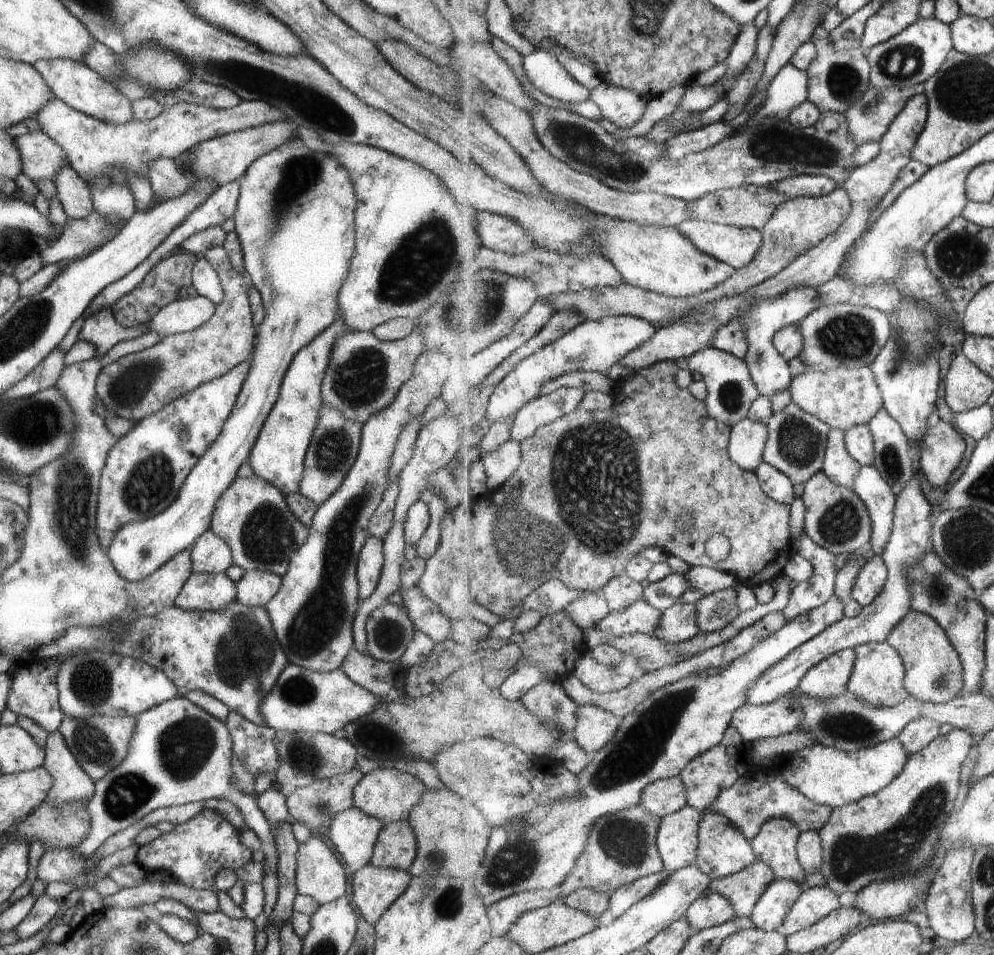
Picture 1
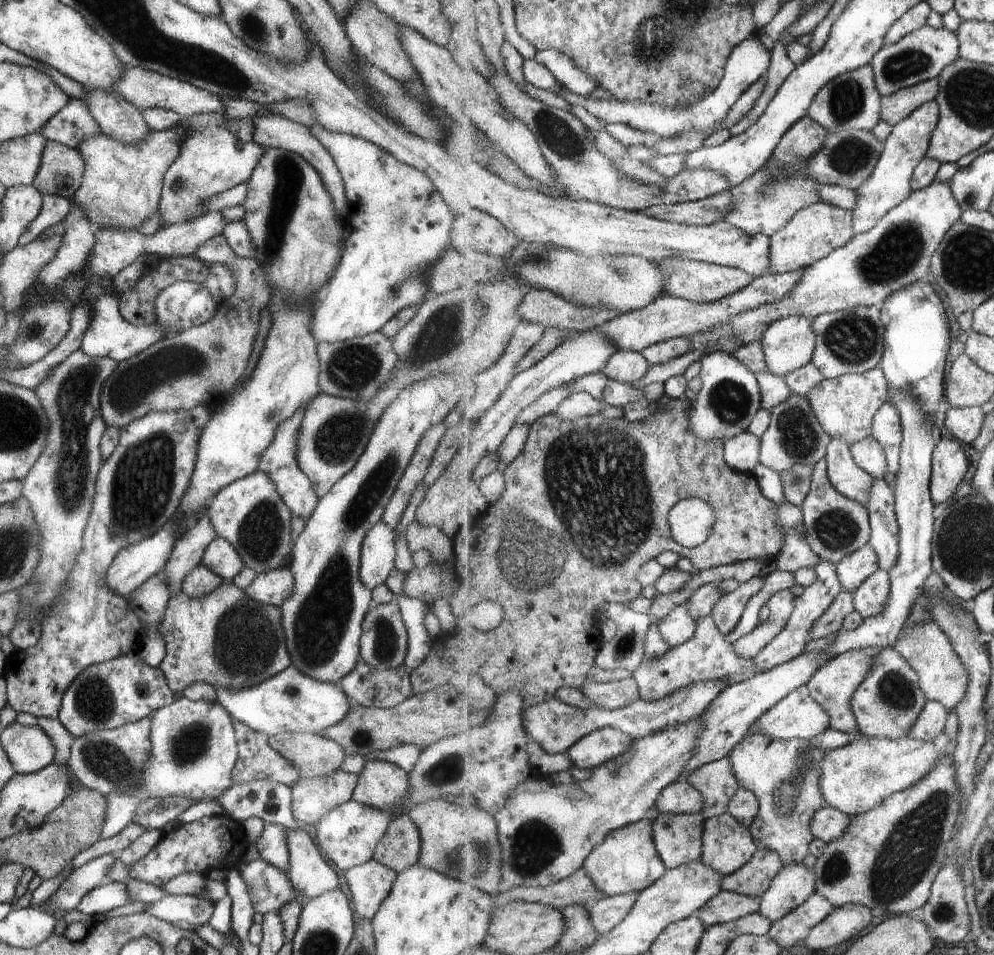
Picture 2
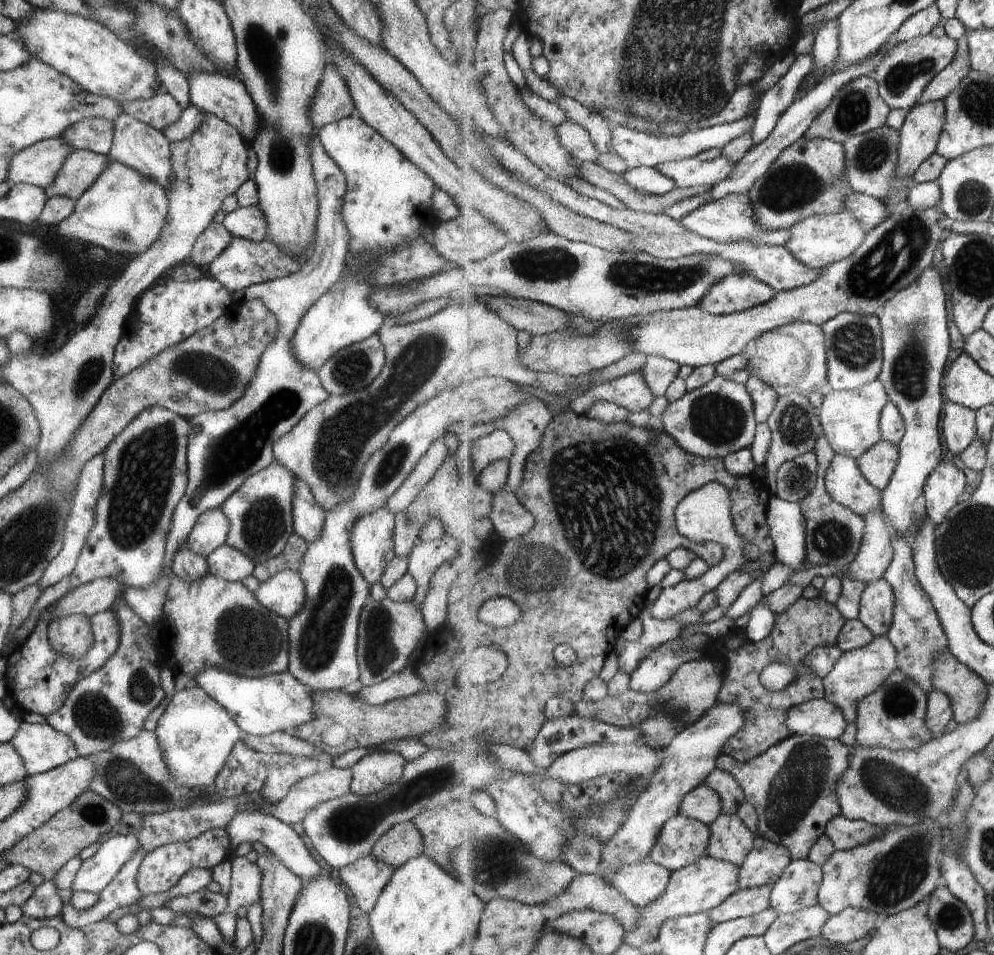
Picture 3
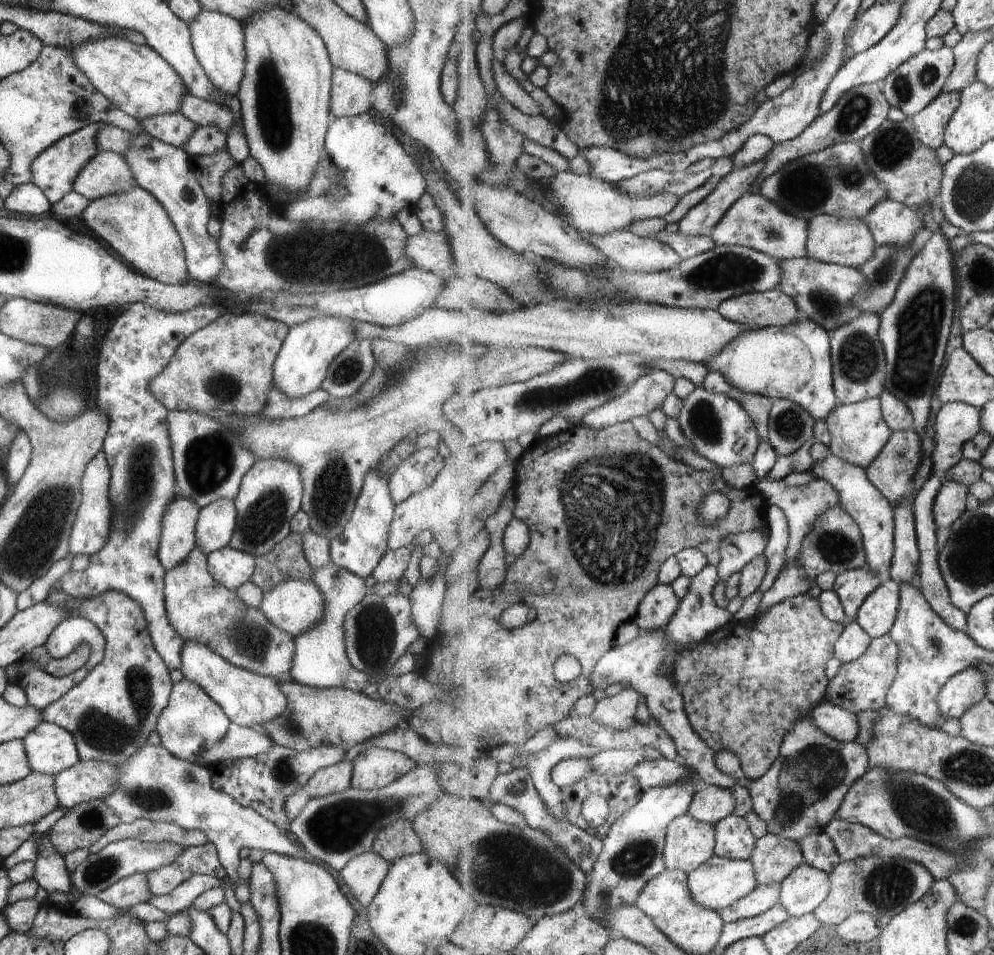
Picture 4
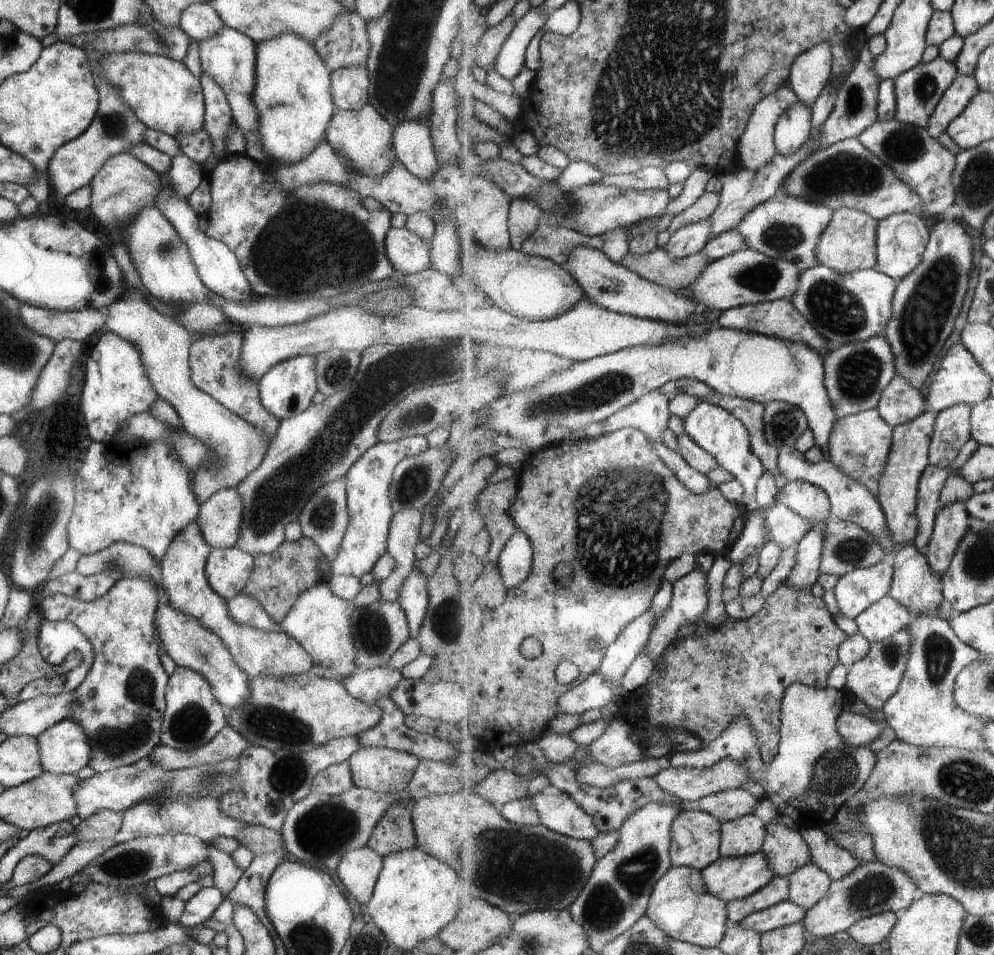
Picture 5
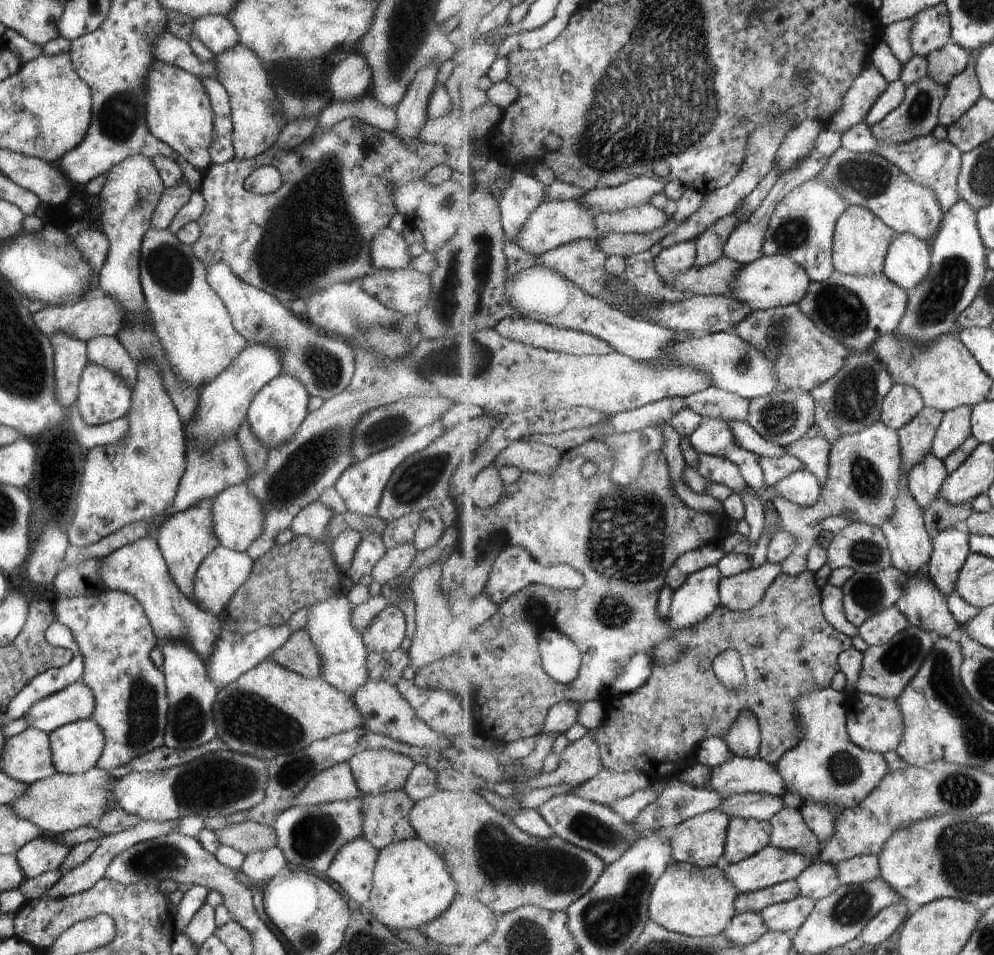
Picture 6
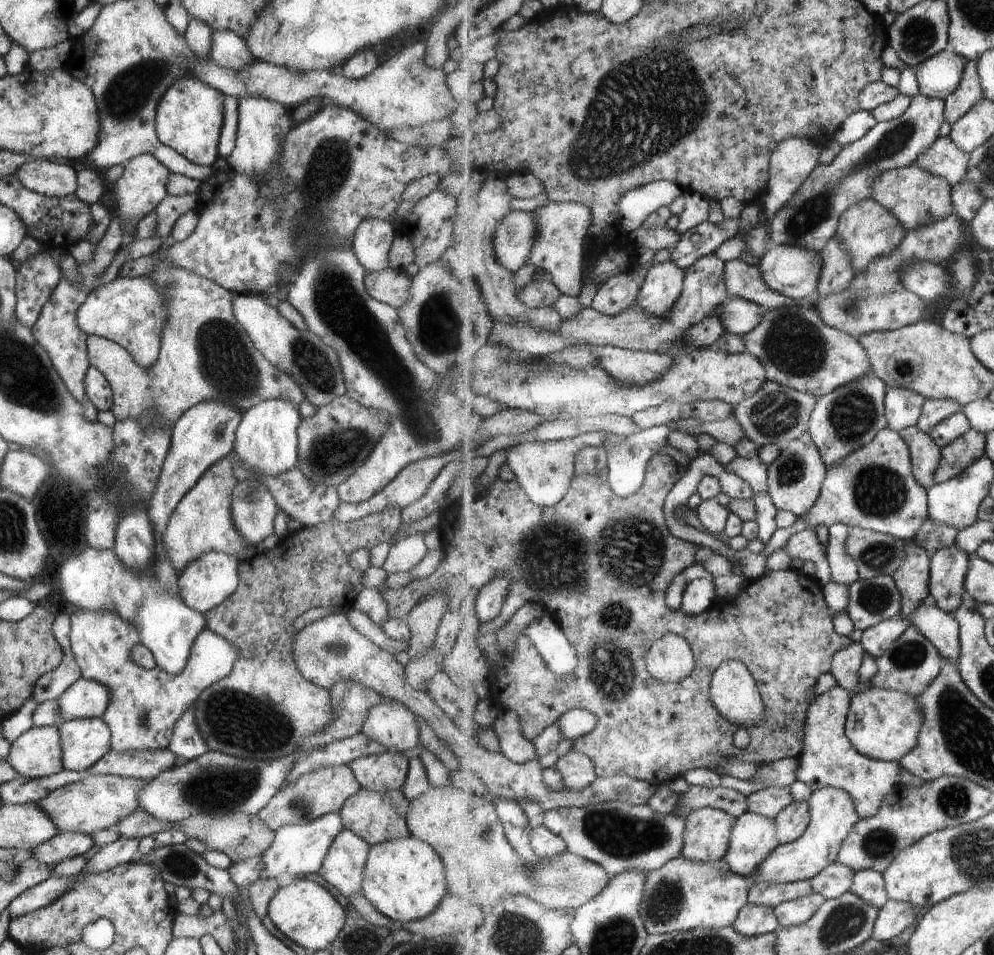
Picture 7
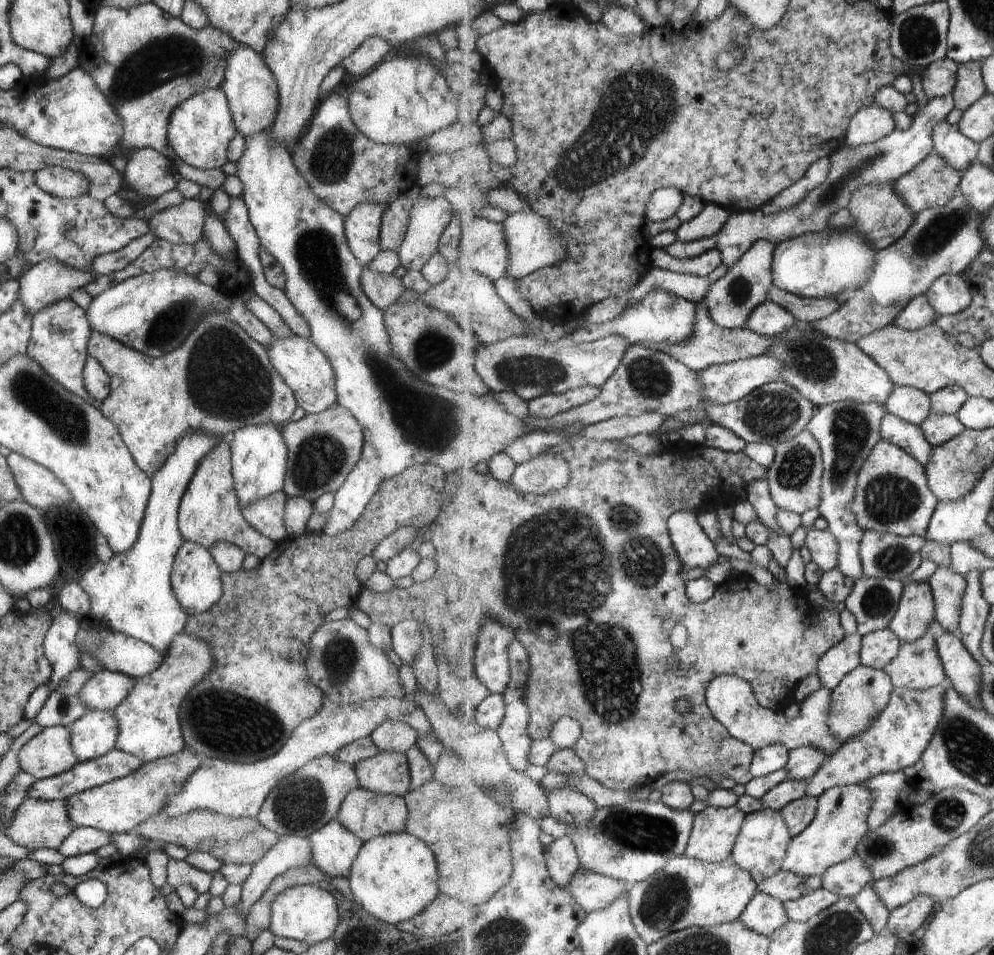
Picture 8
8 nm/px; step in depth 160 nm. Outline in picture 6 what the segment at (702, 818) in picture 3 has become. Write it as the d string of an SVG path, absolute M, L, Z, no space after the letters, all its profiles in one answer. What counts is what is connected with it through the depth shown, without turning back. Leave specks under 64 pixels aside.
M741 793L729 797L722 808L730 817L770 820L785 807L784 798L767 793Z

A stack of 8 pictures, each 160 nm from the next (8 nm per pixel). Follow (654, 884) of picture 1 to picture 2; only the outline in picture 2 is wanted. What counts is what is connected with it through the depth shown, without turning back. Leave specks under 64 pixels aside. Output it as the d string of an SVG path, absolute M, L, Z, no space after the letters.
M639 892L631 894L609 895L600 899L589 913L592 914L593 926L597 928L600 936L605 936L617 928L625 918L632 912L633 906L637 903Z

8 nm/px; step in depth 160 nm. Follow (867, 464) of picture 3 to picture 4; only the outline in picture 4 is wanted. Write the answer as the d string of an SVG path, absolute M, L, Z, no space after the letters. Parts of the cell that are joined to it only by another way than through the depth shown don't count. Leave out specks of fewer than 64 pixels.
M911 428L903 432L894 432L892 439L885 446L884 451L873 460L873 464L865 469L869 481L889 500L892 506L897 506L901 498L907 494L913 494L913 478L917 476L917 470L923 460L923 438Z

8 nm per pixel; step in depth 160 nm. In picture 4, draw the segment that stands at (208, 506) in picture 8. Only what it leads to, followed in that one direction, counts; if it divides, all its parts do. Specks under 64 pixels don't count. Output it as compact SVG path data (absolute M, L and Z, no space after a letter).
M195 545L189 550L189 556L183 564L177 564L165 572L163 580L163 603L167 622L182 642L197 642L209 648L222 660L239 669L254 673L255 675L277 676L289 670L291 658L293 658L294 642L292 637L271 624L269 618L263 616L258 608L247 606L239 598L235 590L230 590L217 584L211 579L207 571L206 555L201 553Z

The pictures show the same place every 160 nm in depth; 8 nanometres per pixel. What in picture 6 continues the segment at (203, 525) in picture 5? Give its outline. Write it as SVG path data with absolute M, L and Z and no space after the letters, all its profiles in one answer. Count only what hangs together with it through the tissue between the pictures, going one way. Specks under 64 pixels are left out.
M245 481L218 492L212 498L211 510L212 531L217 537L218 544L222 547L243 553L253 539L261 534L265 513L259 499L249 492Z

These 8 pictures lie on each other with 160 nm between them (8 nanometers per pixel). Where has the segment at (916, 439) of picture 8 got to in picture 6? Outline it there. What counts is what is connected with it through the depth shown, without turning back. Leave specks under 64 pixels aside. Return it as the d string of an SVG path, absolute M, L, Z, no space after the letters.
M933 453L925 455L913 468L908 476L908 487L923 509L937 500L949 475L945 463Z

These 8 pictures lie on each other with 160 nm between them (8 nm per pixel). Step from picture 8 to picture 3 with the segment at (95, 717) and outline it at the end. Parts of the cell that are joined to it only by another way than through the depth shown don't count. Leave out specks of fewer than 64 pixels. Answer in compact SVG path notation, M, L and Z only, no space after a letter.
M19 724L8 741L21 762L26 775L46 772L78 757L73 742L47 724Z

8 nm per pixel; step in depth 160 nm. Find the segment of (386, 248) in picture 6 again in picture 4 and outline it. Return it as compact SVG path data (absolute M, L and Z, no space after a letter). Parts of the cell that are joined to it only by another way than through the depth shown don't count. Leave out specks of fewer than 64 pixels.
M417 232L408 236L403 250L411 267L433 272L437 276L455 277L451 271L451 250L445 232Z

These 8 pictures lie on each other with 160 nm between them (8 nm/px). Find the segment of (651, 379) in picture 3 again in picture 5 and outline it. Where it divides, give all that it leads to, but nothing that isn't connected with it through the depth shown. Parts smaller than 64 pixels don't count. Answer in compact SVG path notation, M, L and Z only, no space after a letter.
M653 391L619 413L613 413L605 428L606 432L614 433L625 427L633 427L644 432L653 443L665 444L669 415L668 400L659 391Z

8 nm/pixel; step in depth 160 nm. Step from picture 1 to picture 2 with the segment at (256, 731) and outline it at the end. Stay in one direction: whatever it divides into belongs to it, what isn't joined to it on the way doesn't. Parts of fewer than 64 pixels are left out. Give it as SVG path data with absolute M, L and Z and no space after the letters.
M231 716L238 754L232 767L233 783L245 783L258 779L266 779L273 783L293 787L297 781L297 768L293 768L273 748L269 747L267 734L251 730L241 720Z

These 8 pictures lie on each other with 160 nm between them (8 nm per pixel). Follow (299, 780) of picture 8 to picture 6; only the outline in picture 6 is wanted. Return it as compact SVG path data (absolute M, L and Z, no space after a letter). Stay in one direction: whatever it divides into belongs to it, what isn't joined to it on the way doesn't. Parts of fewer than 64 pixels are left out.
M337 763L318 772L295 795L289 807L313 806L333 801L344 801L359 796L349 765Z

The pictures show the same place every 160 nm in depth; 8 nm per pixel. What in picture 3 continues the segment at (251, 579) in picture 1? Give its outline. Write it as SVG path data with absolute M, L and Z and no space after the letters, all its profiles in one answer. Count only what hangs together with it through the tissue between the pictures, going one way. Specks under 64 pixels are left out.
M288 569L259 582L252 594L264 608L285 618L287 622L305 600L304 586L298 574Z

